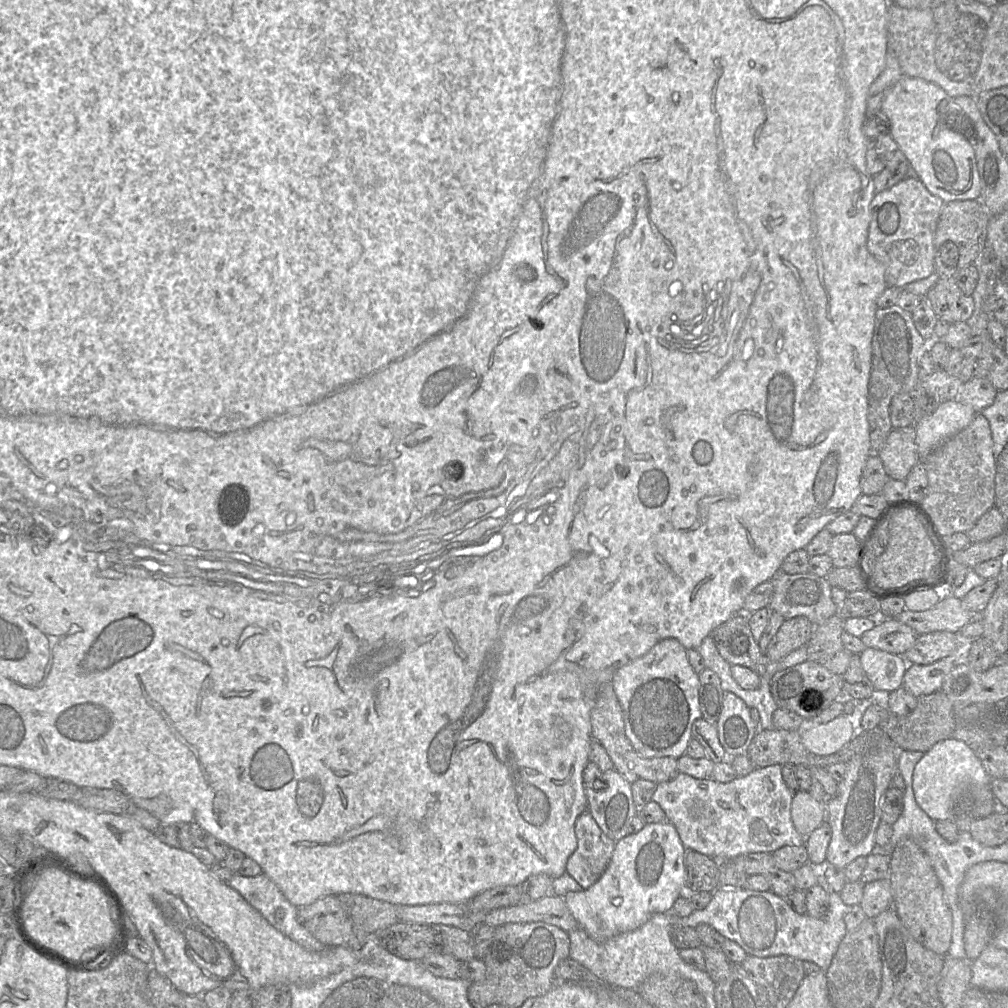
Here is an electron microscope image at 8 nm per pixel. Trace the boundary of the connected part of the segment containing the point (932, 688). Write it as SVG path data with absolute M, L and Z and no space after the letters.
M959 655L948 656L932 664L908 664L903 685L916 698L939 691L945 677L959 661Z

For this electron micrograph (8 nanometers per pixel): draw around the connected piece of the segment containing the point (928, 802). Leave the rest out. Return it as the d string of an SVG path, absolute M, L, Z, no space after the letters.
M947 738L934 744L918 761L913 772L913 792L920 808L934 821L954 820L958 791L963 786L975 789L975 818L989 816L1000 807L991 790L991 778L975 752L963 741Z

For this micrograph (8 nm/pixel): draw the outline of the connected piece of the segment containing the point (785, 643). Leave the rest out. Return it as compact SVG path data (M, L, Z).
M804 616L785 619L771 639L765 657L768 661L778 661L790 652L806 646L813 630L814 625Z

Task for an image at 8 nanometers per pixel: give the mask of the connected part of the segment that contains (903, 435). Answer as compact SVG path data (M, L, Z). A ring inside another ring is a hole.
M915 426L892 428L877 455L889 479L905 481L911 469L919 462Z

